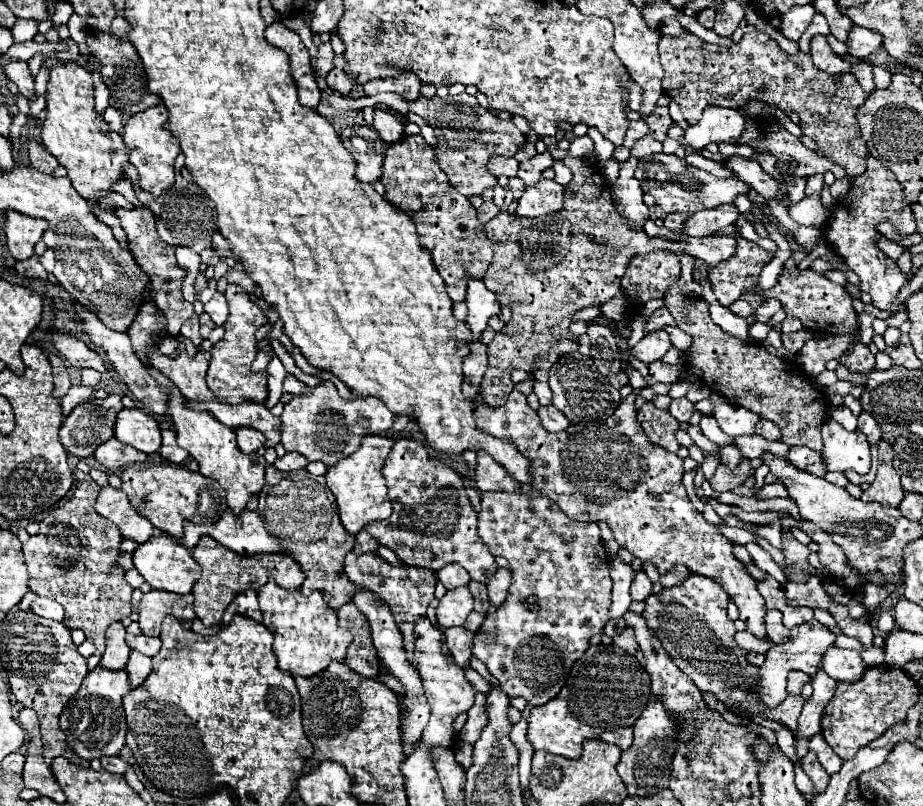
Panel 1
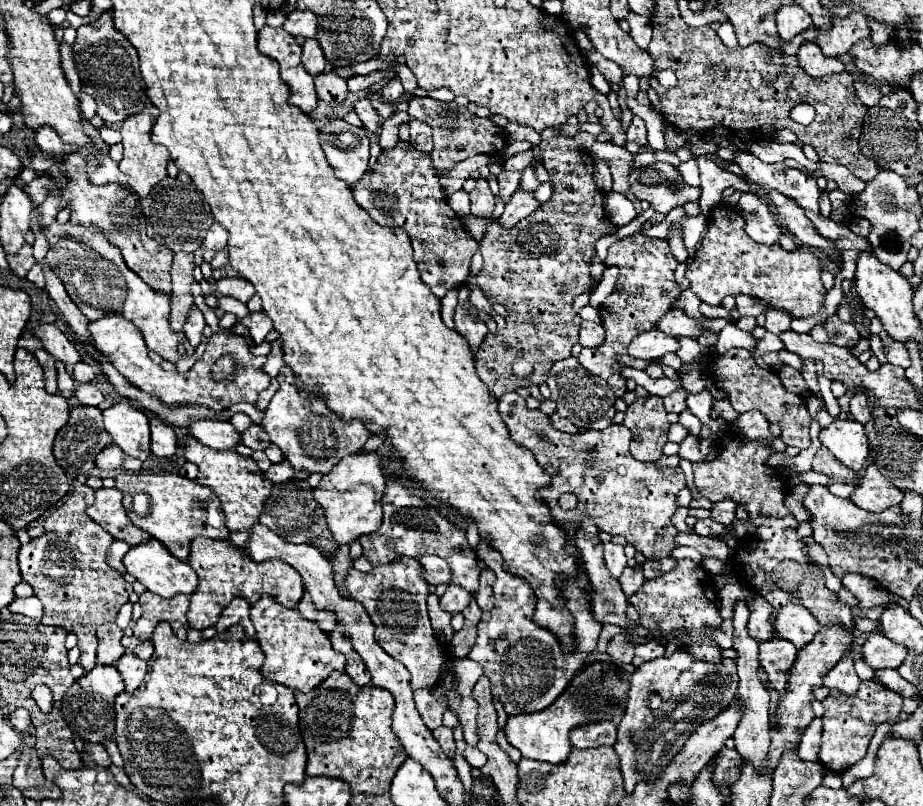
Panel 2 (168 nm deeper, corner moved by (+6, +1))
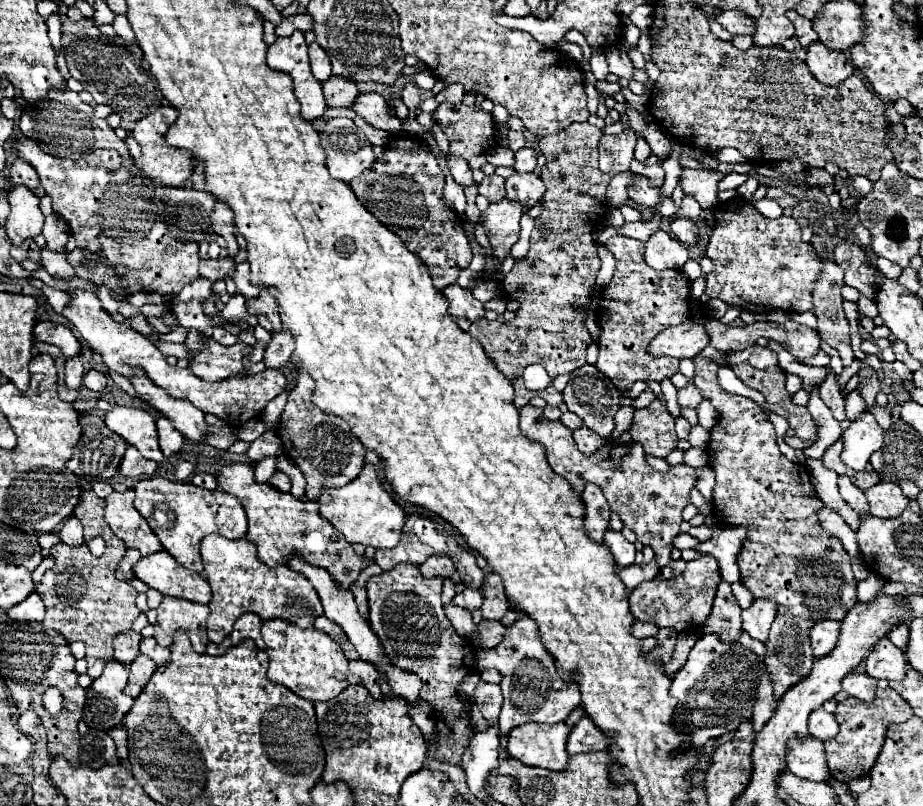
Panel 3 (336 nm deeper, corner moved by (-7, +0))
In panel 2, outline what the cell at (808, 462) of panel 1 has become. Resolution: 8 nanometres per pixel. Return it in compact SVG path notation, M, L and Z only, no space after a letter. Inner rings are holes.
M819 448L817 450L815 460L813 460L813 470L829 474L834 482L855 484L855 486L859 484L859 474L855 474L849 468L845 468L827 448Z

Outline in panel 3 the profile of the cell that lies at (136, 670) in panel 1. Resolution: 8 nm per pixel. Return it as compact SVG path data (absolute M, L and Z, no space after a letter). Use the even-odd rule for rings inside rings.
M138 655L130 663L130 679L124 693L130 697L138 697L154 671L156 671L156 663L152 663L152 659L148 659L146 655Z

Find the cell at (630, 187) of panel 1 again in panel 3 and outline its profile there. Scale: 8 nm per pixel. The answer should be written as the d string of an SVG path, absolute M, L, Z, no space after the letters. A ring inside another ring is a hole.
M626 127L620 135L603 134L598 145L599 168L614 177L629 169L634 160L634 149L638 135Z

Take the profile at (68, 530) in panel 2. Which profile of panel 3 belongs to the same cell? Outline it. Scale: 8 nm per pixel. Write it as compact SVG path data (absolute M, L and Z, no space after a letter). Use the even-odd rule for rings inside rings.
M92 489L82 491L80 503L74 509L74 515L84 525L84 539L102 537L106 541L106 551L102 557L94 557L86 543L78 547L70 547L66 543L58 543L50 553L54 557L54 567L48 569L40 583L36 585L36 593L42 597L46 607L46 617L42 621L44 627L58 631L64 635L68 643L82 641L86 645L86 661L88 661L88 677L100 677L104 665L114 659L112 639L118 633L130 631L130 625L140 615L134 599L136 589L130 583L118 581L114 571L122 557L126 555L124 543L112 533L108 523L104 521L106 501L100 499Z

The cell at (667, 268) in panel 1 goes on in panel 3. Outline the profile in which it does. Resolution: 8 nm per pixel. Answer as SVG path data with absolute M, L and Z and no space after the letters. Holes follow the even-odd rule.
M612 237L612 239L606 241L606 249L616 259L616 271L614 271L614 277L610 279L610 283L600 291L600 301L598 301L598 307L596 307L596 323L602 329L600 341L598 341L600 355L598 355L596 367L608 379L612 379L614 385L618 385L622 389L632 387L632 383L638 381L638 379L658 381L658 383L662 379L670 379L674 373L678 373L678 359L652 357L648 353L648 345L666 327L690 321L690 315L692 315L690 313L690 281L678 269L666 269L666 271L650 269L644 261L644 243L642 241L628 239L628 237Z

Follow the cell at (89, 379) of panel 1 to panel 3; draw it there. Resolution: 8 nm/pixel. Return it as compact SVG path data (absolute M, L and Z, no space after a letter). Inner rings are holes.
M90 369L86 375L84 375L84 383L82 383L86 389L90 391L104 391L106 389L106 375L96 371L96 369Z

